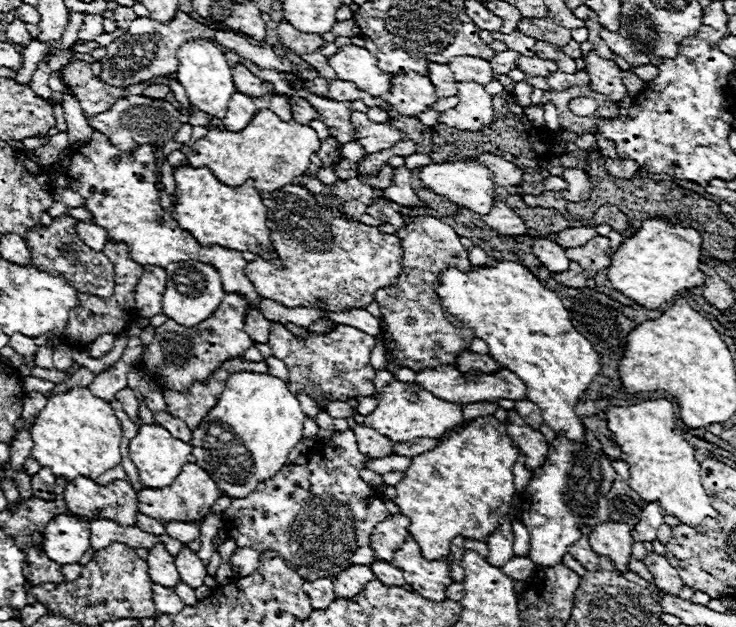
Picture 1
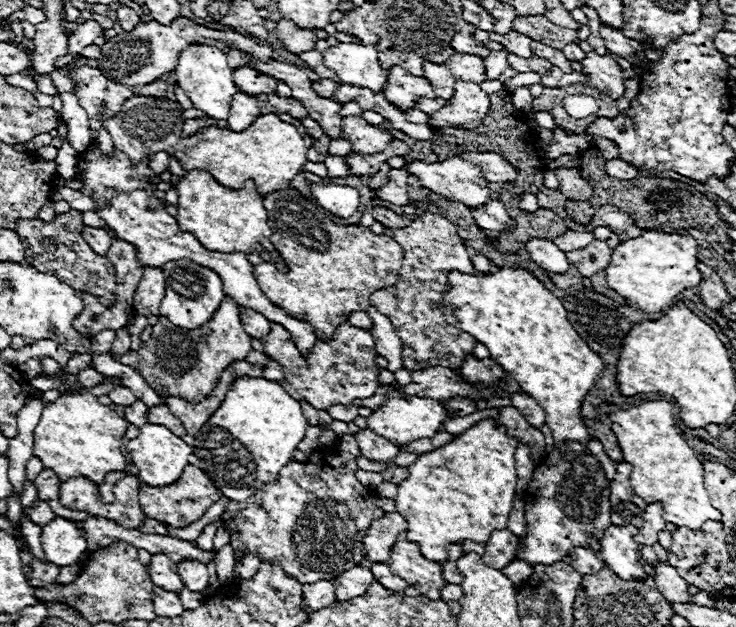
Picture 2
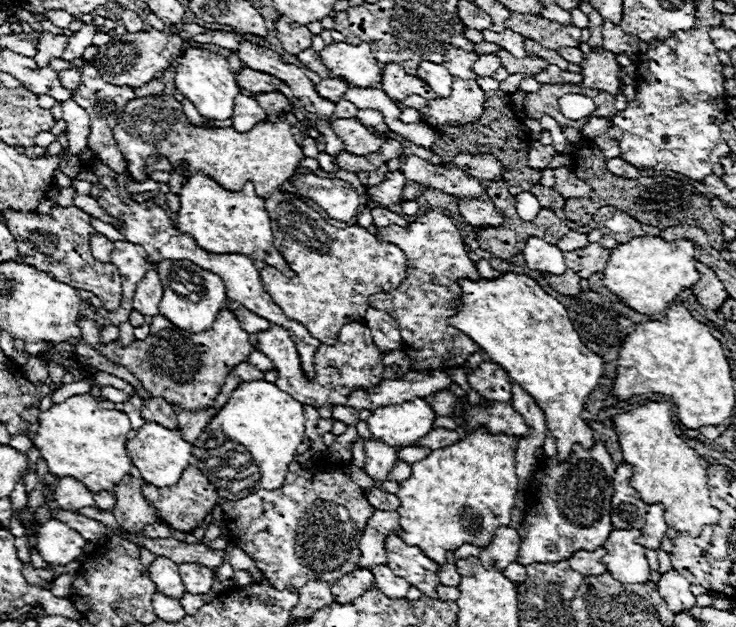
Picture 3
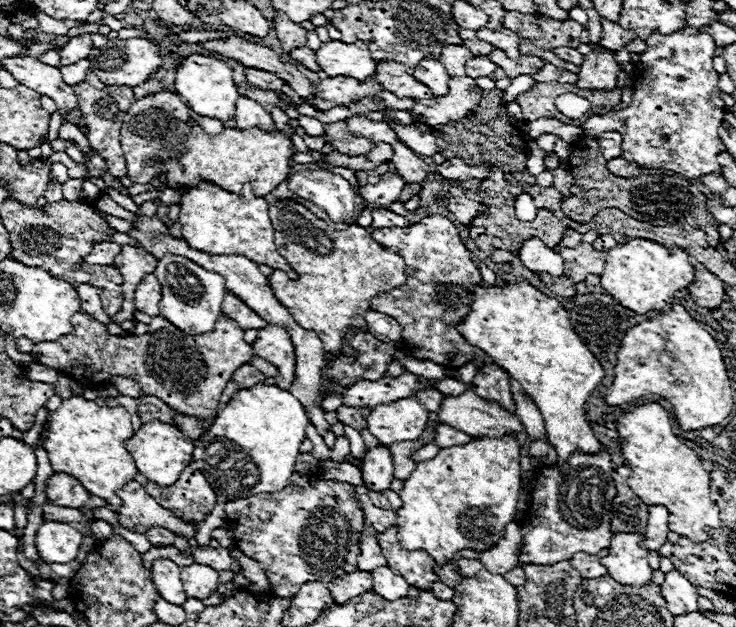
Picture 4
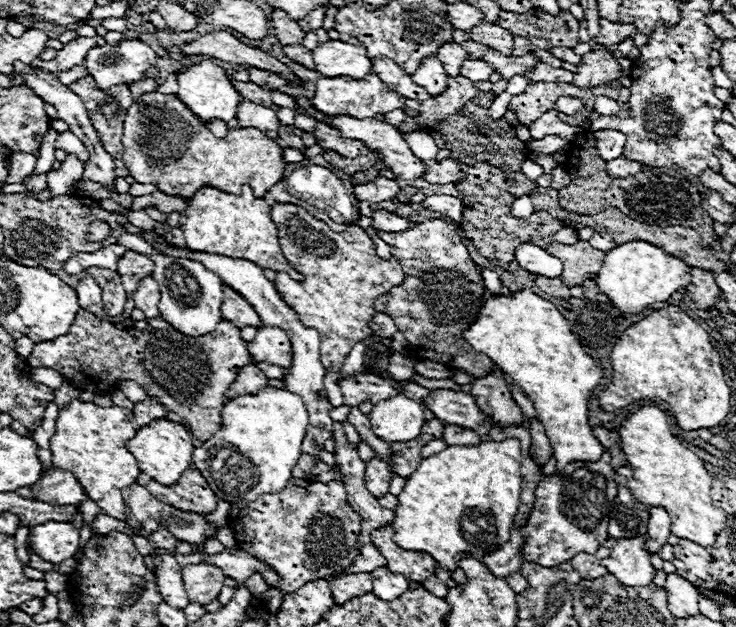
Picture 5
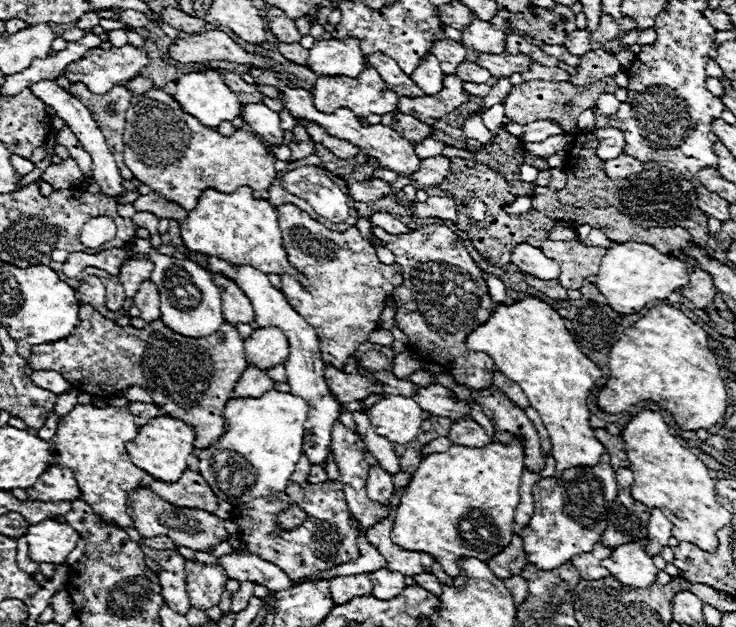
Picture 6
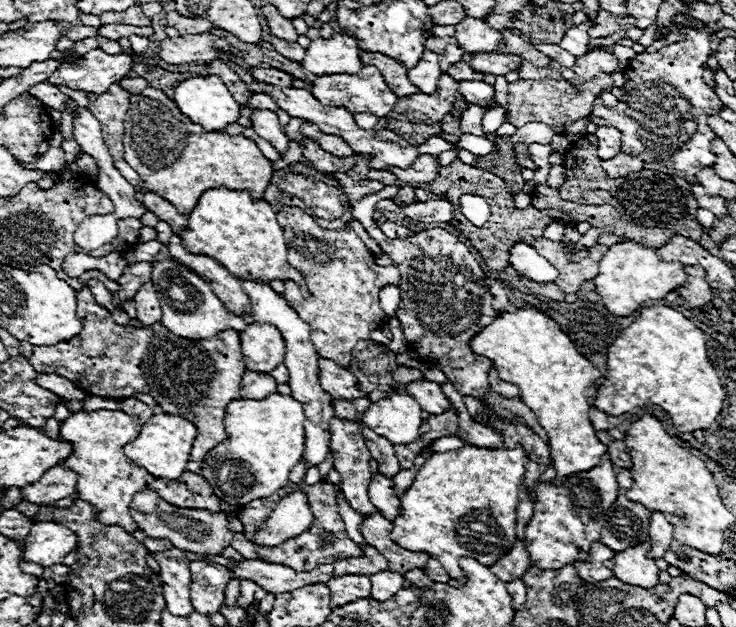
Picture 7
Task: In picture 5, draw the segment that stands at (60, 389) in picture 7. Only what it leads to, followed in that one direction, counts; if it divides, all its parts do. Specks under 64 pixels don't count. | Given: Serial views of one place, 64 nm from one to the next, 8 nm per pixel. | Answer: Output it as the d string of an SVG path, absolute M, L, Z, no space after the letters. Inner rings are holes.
M30 368L30 378L34 382L40 382L40 384L56 390L56 388L62 386L64 376L60 372L56 372L56 370L52 370L52 368Z

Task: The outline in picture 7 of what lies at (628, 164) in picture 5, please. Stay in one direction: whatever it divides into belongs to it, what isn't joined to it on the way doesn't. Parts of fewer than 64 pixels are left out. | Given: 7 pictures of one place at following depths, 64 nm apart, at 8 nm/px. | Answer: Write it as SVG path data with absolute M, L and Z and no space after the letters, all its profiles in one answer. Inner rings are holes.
M618 152L614 158L610 160L602 160L602 168L606 170L606 174L610 178L624 178L632 172L640 172L642 170L642 160L636 156L628 156L626 152Z

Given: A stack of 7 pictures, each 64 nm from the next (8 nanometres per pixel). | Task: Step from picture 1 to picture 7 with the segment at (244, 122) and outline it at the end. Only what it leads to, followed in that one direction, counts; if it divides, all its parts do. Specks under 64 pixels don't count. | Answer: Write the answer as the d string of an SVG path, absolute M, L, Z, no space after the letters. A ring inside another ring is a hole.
M260 108L260 110L250 110L250 120L252 120L252 130L268 140L278 152L286 154L288 152L288 138L278 122L278 116L272 112L272 110L266 110L266 108Z

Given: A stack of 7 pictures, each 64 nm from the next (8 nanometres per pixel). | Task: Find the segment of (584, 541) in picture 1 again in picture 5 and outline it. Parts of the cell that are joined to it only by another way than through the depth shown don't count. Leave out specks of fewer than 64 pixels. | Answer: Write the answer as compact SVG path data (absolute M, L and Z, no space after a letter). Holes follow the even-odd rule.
M600 547L596 554L586 554L580 552L576 554L570 564L580 572L580 576L584 580L594 580L594 578L600 578L604 574L608 574L608 570L600 564L600 560L610 555L610 549L606 547Z

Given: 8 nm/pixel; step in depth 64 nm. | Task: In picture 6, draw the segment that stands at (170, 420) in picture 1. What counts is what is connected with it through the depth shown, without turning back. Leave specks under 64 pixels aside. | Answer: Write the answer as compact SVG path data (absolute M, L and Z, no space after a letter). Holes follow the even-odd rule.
M130 402L130 404L128 404L128 410L134 414L136 424L148 424L148 420L152 420L152 418L156 418L156 416L162 416L160 406L156 406L156 404Z

